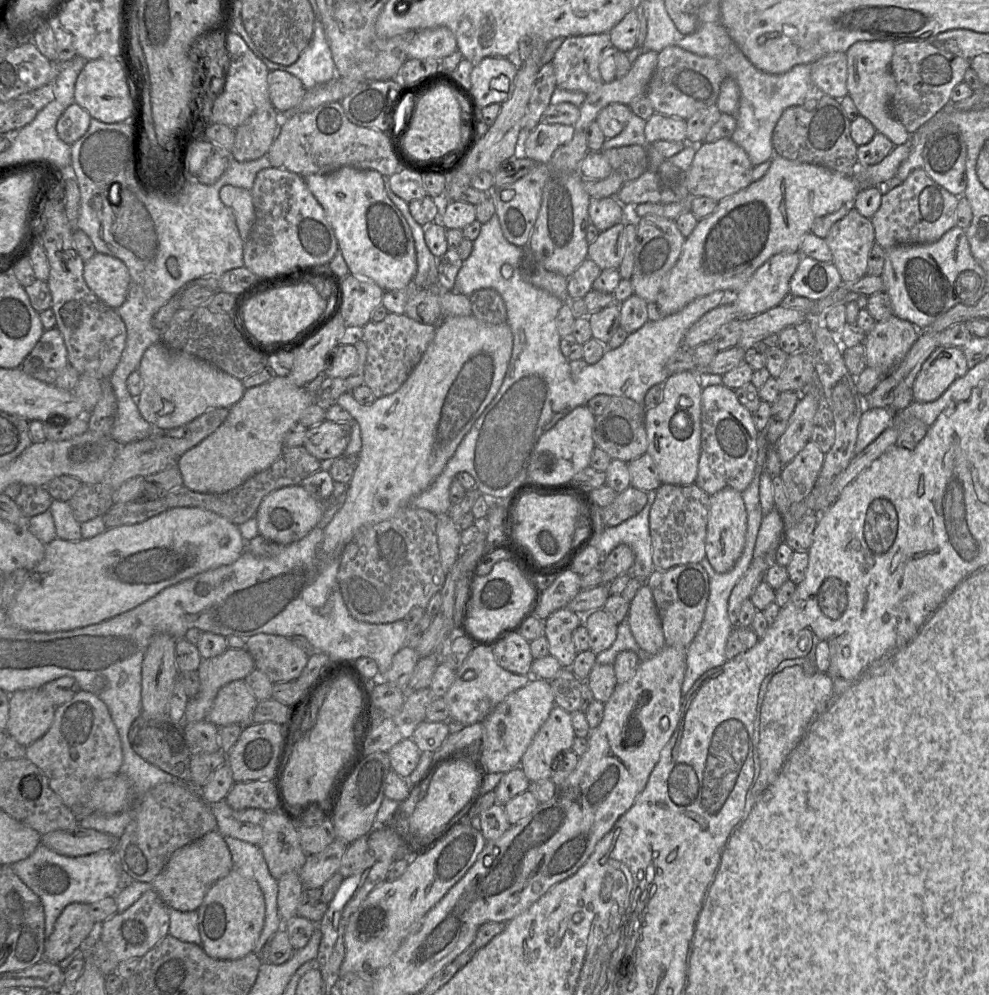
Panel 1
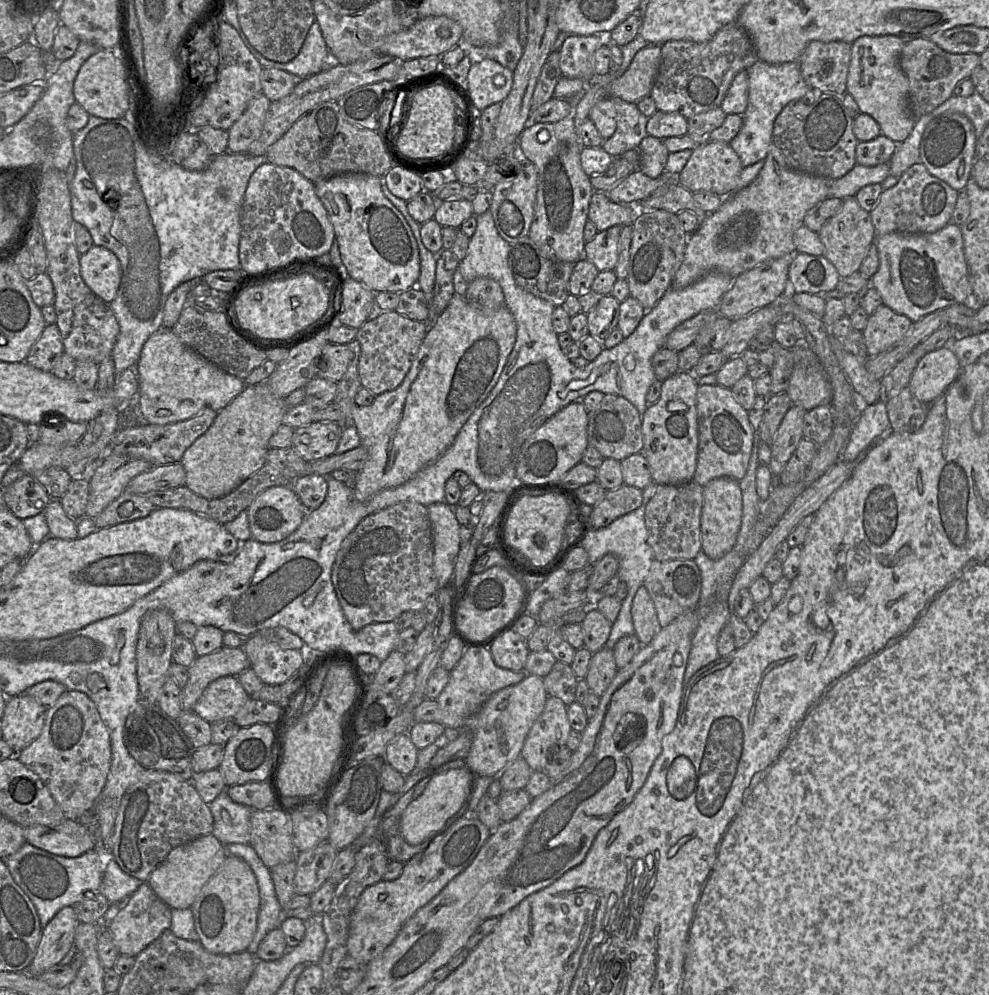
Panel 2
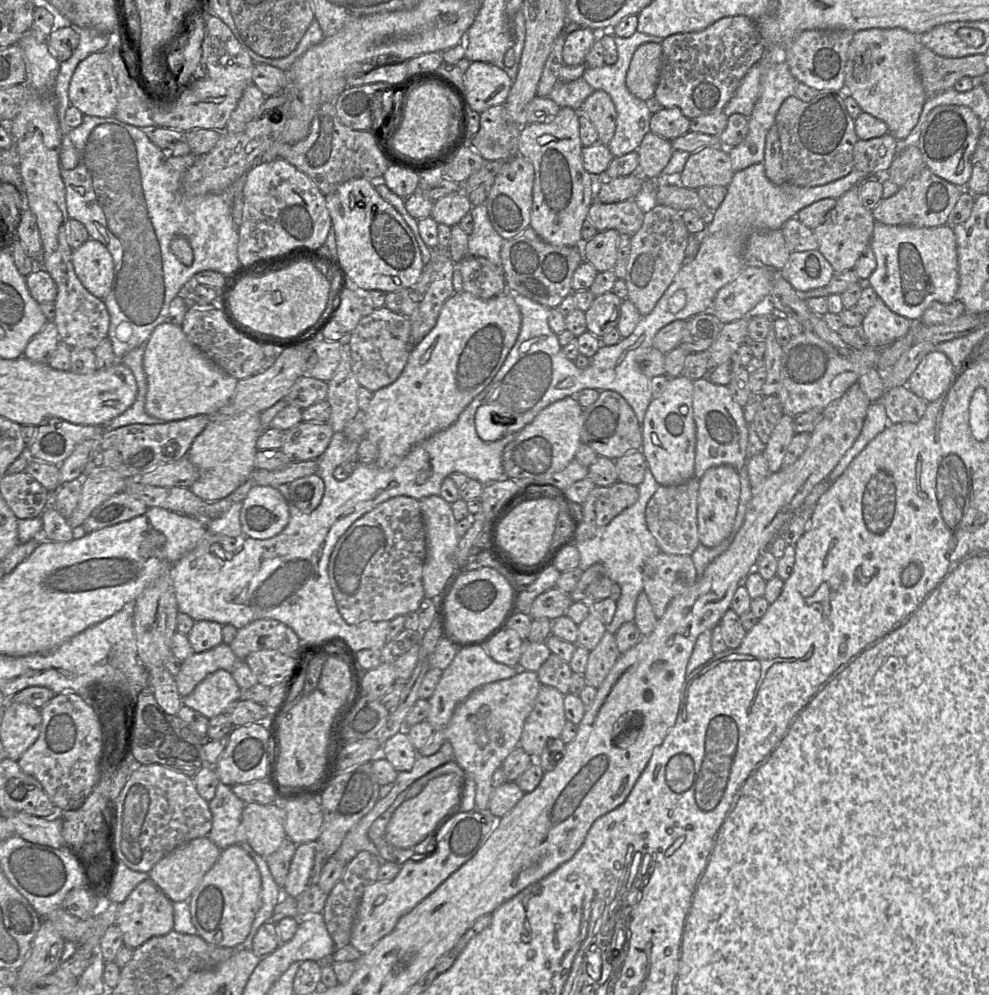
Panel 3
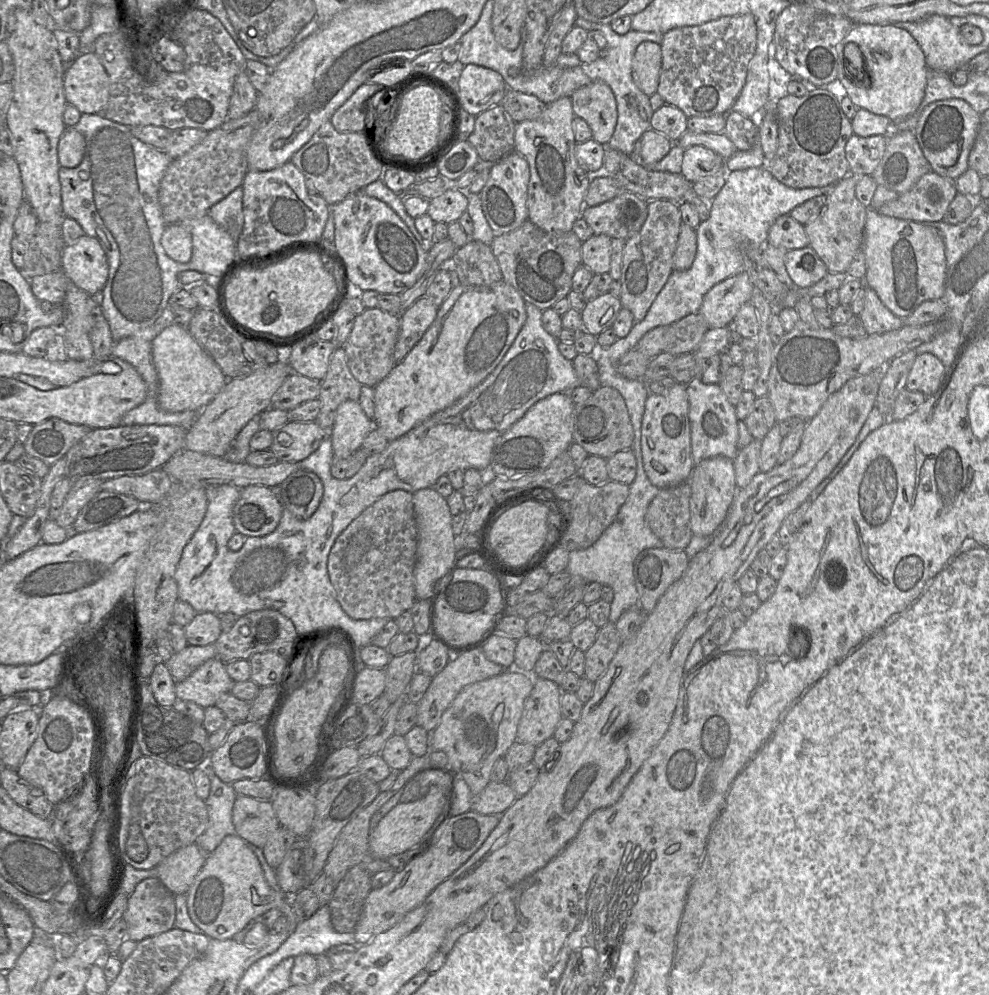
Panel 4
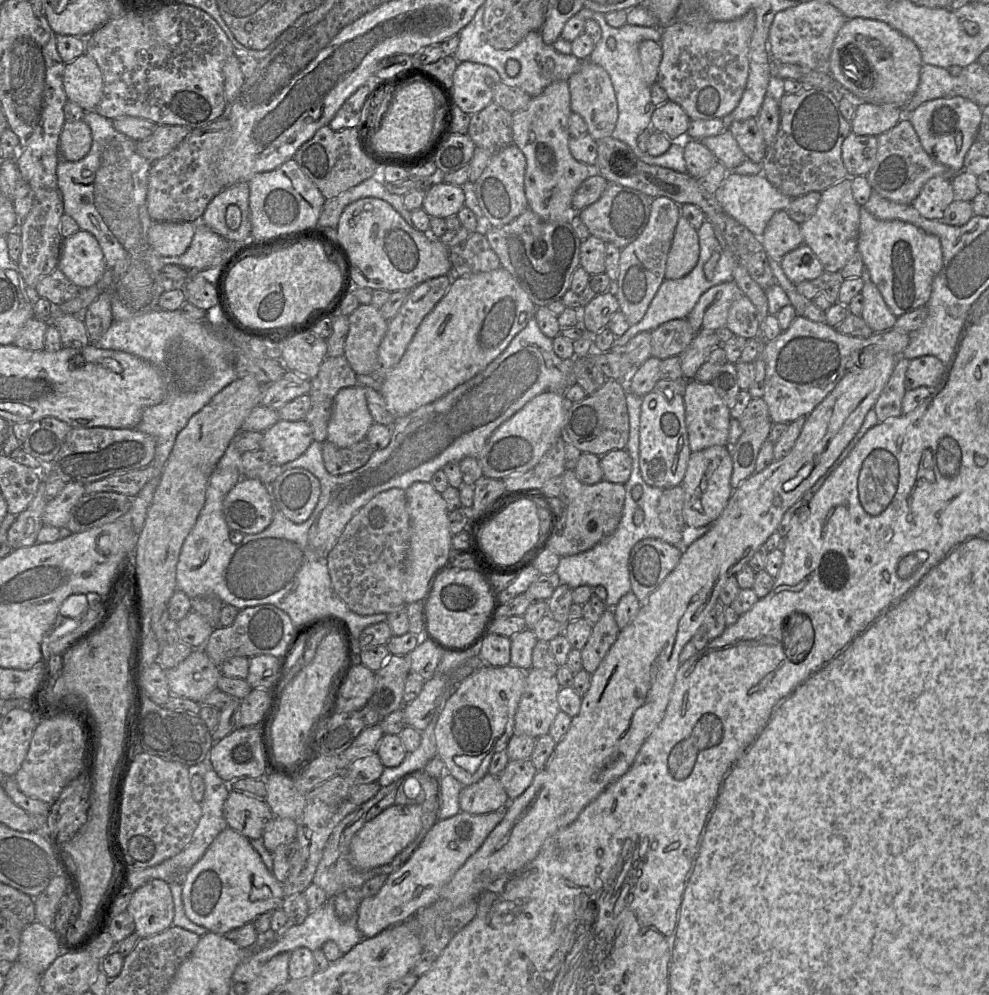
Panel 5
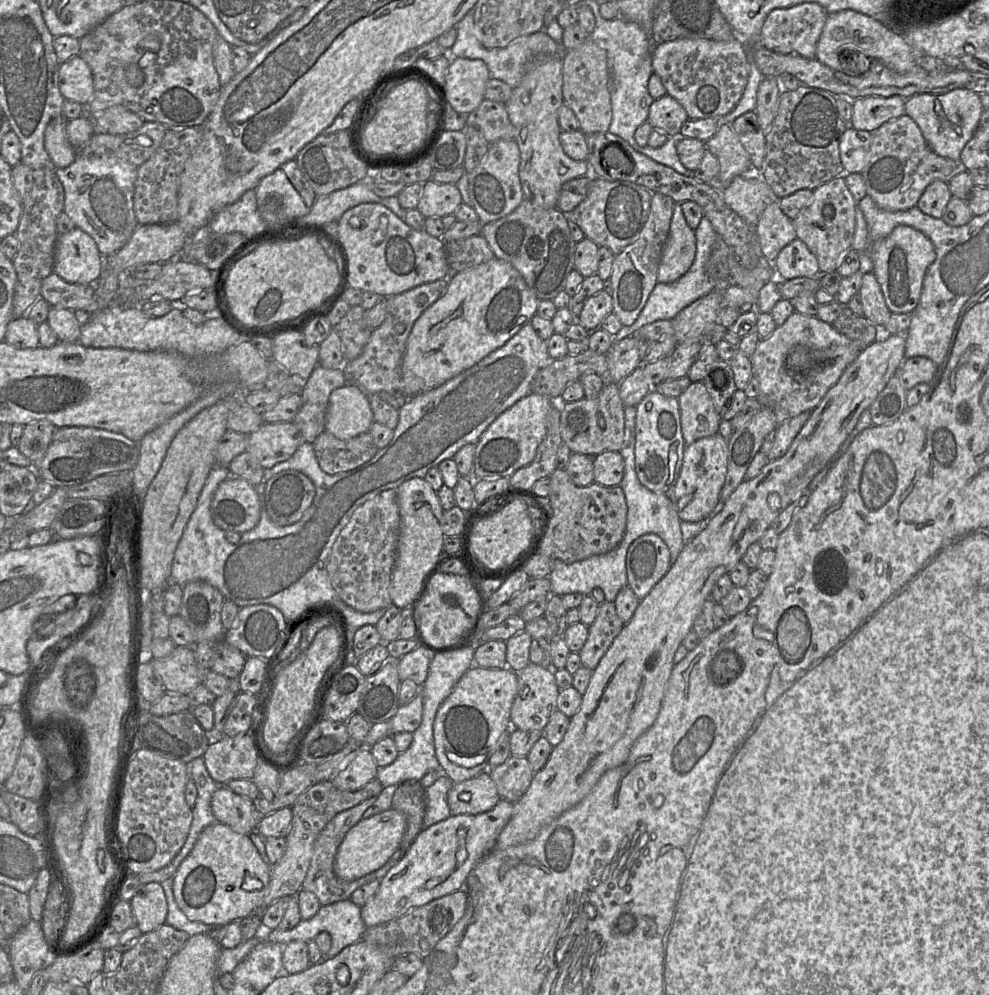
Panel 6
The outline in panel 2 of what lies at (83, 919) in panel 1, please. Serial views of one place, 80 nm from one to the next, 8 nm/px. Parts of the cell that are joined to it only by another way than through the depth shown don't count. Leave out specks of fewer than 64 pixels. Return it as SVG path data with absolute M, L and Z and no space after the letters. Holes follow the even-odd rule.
M73 907L62 908L42 930L36 954L26 973L37 977L58 965L74 945L74 933L79 923Z

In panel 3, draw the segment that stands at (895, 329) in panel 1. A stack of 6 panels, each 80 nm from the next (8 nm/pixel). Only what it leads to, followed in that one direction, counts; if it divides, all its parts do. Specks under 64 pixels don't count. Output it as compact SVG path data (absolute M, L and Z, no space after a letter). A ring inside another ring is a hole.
M877 296L874 305L864 316L862 327L868 346L881 349L905 336L912 322L892 312Z

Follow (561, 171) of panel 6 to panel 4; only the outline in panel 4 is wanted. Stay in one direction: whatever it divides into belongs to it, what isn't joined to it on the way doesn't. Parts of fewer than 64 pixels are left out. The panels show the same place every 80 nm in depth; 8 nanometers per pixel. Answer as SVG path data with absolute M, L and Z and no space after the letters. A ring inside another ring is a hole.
M562 97L546 105L542 114L534 120L525 120L515 125L515 151L528 162L530 179L527 191L528 219L537 227L548 232L571 231L584 209L584 198L590 179L587 172L579 165L575 156L576 141L572 122L575 115L570 97Z

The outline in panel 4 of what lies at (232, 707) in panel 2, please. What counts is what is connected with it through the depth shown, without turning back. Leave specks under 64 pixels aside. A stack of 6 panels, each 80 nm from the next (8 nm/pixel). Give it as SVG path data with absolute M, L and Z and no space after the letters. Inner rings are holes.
M212 658L199 666L188 678L176 683L177 699L192 701L203 708L215 706L217 700L230 693L234 681L226 665L218 658Z

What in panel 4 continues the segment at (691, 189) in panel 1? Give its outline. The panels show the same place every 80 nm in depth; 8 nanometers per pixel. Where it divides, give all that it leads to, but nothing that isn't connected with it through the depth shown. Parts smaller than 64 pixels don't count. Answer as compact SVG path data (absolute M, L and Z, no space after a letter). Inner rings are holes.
M704 146L685 149L681 174L692 184L718 171L726 170L726 161Z

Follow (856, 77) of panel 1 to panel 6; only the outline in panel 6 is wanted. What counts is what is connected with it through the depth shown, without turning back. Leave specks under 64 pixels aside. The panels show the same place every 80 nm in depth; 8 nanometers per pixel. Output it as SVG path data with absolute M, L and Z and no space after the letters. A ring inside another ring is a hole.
M850 9L829 13L817 43L816 59L835 71L848 73L840 61L862 54L878 58L886 67L898 73L910 71L917 63L912 47L888 25Z

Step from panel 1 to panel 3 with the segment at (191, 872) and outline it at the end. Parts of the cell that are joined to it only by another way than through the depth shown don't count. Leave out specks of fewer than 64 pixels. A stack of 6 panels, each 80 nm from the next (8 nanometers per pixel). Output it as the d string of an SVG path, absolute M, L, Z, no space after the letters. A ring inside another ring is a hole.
M208 837L193 839L166 854L149 872L149 878L173 902L186 901L220 856L221 849Z

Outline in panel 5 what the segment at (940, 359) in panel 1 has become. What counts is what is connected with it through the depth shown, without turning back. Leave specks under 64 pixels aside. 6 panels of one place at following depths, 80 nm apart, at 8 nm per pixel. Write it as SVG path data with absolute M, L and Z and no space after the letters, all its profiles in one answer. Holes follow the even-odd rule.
M926 355L910 360L905 375L905 389L913 390L919 387L933 389L944 379L946 368L935 356Z

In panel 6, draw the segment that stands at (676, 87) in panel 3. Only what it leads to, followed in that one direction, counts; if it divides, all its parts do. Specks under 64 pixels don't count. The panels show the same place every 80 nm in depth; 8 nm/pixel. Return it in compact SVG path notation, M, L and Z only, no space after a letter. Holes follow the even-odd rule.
M679 38L654 44L653 73L658 75L668 95L683 106L689 119L719 120L739 102L748 79L747 49L736 39Z

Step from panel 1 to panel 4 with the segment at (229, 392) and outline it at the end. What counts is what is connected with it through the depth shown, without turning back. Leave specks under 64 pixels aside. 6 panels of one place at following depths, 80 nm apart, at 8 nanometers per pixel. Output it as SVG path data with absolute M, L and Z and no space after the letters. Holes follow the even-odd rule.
M171 324L154 338L152 361L158 376L157 404L166 412L201 411L228 381L212 357L182 325Z

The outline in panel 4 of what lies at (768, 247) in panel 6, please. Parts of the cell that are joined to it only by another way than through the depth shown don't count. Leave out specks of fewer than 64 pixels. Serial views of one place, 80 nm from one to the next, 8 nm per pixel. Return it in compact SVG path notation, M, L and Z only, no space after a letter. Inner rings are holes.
M789 214L778 217L769 230L766 242L787 251L809 246L804 226Z

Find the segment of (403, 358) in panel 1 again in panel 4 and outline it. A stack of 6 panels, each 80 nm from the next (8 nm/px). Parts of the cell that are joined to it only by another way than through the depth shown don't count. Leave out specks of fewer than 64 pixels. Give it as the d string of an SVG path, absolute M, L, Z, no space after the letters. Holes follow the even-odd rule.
M378 307L366 308L356 316L353 328L343 347L346 352L348 368L360 384L375 387L394 368L396 365L394 348L399 331L399 315L390 314Z

